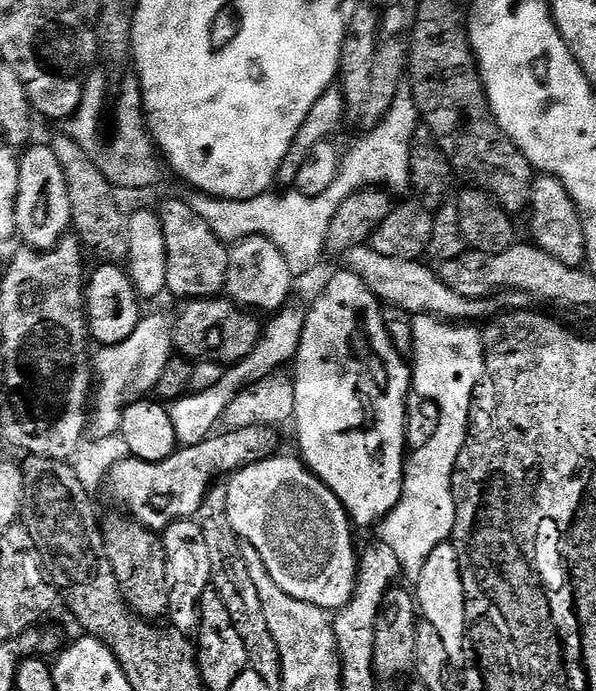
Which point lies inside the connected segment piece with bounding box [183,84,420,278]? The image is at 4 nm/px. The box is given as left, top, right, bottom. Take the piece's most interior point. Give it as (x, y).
(297, 225)

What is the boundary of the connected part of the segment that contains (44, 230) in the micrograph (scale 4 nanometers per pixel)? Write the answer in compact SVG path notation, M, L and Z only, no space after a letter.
M47 143L33 146L31 145L19 159L17 233L27 247L37 251L48 251L71 229L70 196L67 178L56 158L54 148Z

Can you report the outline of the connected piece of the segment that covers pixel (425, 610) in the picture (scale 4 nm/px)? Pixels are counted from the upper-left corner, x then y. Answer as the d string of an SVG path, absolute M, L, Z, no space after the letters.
M445 542L430 553L421 578L415 585L414 595L423 619L434 626L442 638L449 661L456 662L463 656L465 659L468 623L464 620L464 573L462 556L457 545L455 548L452 542Z

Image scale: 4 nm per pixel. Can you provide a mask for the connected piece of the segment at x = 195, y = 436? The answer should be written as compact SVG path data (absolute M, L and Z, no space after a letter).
M290 307L280 308L271 317L273 320L266 324L256 348L248 357L231 365L218 384L204 391L186 394L171 403L169 407L171 422L174 424L176 439L183 447L202 443L205 438L209 437L215 431L214 426L219 425L225 410L238 393L277 373L281 369L280 366L286 363L289 365L295 361L296 351L300 349L302 342L306 316L303 311L300 313L298 309Z

